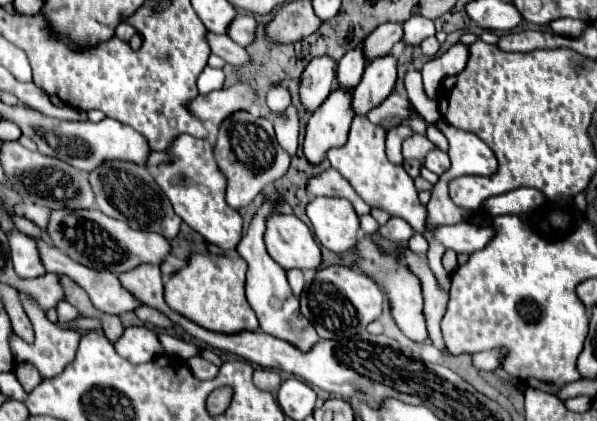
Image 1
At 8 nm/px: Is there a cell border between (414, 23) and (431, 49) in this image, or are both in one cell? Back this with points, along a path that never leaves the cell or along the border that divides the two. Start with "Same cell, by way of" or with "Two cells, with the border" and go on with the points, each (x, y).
Two cells, with the border (417, 49), (419, 44), (424, 39), (426, 39), (426, 37), (435, 36)

